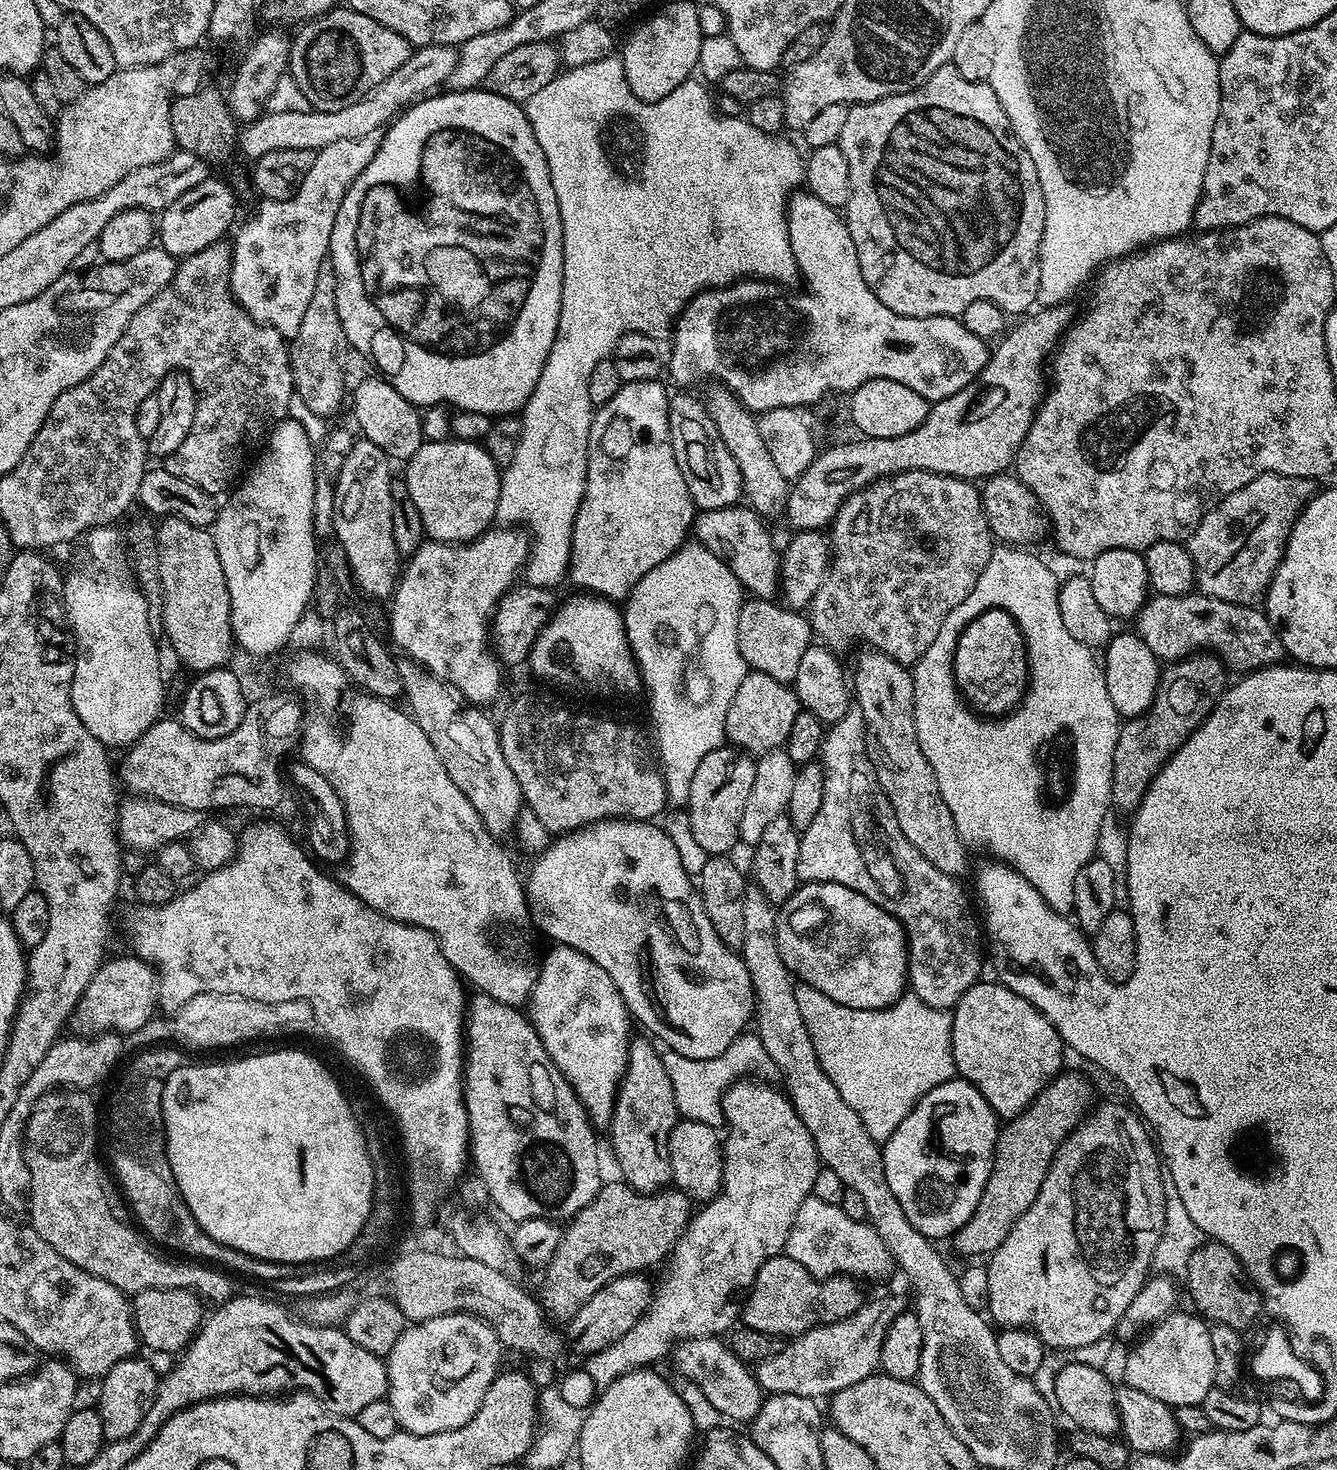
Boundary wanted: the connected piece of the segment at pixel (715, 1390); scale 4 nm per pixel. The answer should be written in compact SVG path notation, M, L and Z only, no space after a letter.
M703 1336L693 1340L681 1340L670 1353L676 1359L676 1368L688 1380L696 1383L704 1400L716 1412L725 1416L725 1421L756 1419L758 1410L764 1405L766 1393L756 1380L753 1369L732 1353L731 1347L721 1337Z

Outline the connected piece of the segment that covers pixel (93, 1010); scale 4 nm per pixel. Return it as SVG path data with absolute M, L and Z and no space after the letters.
M135 954L120 956L117 960L105 959L99 970L94 974L94 978L86 986L74 1013L75 1031L80 1034L99 1034L102 1032L114 1032L117 1034L127 1034L146 1026L149 1020L153 1019L158 1008L158 997L156 994L157 979L156 973L151 964L141 960Z

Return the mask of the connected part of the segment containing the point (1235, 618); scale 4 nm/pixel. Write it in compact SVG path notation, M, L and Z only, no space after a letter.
M1196 590L1187 592L1185 596L1175 596L1174 594L1149 595L1148 601L1141 606L1134 617L1134 631L1136 635L1142 638L1142 642L1146 642L1146 646L1150 646L1156 659L1161 662L1183 660L1185 656L1207 650L1209 653L1219 656L1223 660L1225 668L1233 673L1247 674L1256 672L1260 668L1270 668L1273 664L1281 663L1286 656L1274 626L1259 607L1250 604L1231 604L1213 596L1205 596Z

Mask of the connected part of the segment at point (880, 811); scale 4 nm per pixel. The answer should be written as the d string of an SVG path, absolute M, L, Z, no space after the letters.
M855 706L849 707L848 712L825 731L824 746L819 755L825 767L824 797L814 822L803 829L798 850L798 874L801 881L809 884L834 882L846 886L889 912L908 935L911 956L908 962L908 988L911 995L922 998L922 1002L928 1006L951 1010L960 1001L962 994L966 994L966 990L970 990L970 986L981 979L982 928L977 917L975 920L968 909L968 896L960 885L963 883L942 874L942 870L926 862L926 858L922 858L922 854L910 846L910 838L902 834L896 812L890 806L868 757L864 735L864 715Z

